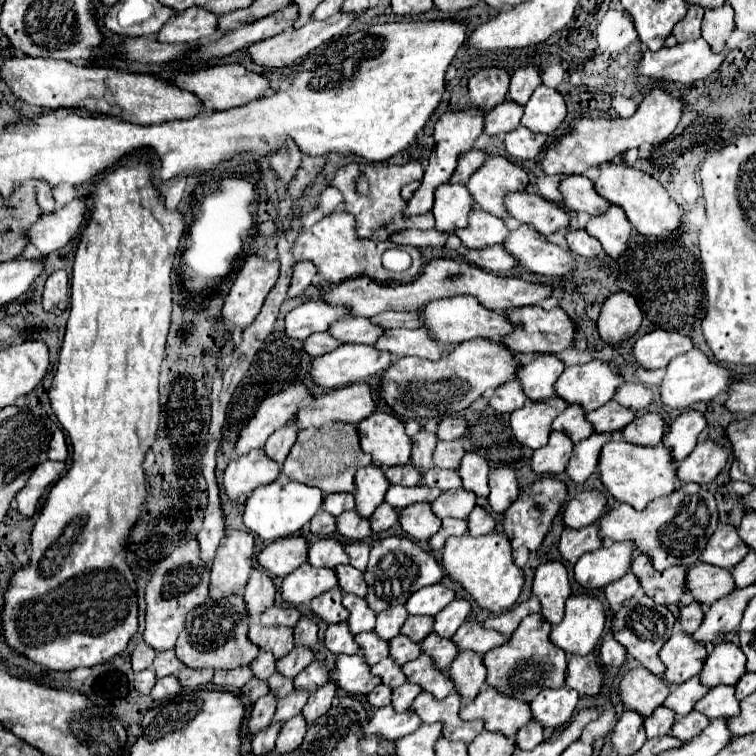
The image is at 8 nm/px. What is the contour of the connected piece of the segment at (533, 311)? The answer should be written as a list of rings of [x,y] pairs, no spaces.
[[[524,306],[518,310],[508,310],[506,316],[514,322],[514,334],[506,336],[502,342],[512,352],[530,352],[530,354],[560,354],[570,348],[576,340],[576,324],[562,308],[544,310],[540,306]]]

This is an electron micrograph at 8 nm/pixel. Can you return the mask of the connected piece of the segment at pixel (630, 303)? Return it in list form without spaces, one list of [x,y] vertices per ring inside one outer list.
[[[616,292],[604,302],[596,324],[600,336],[606,342],[618,344],[634,336],[636,330],[640,328],[640,322],[642,322],[642,312],[638,308],[636,298],[628,292]]]

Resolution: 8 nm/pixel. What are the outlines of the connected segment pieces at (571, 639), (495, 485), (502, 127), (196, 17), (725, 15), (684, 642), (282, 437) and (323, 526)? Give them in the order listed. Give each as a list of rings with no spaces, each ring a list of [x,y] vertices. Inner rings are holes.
[[[572,594],[566,600],[566,614],[550,632],[550,640],[566,654],[590,654],[606,626],[604,604],[588,594]]]
[[[500,466],[490,474],[490,496],[488,502],[494,512],[502,514],[518,498],[518,480],[510,466]]]
[[[506,98],[506,102],[500,102],[492,110],[486,112],[486,128],[484,132],[494,136],[494,134],[506,134],[520,126],[520,118],[524,114],[524,106],[518,102],[512,102]]]
[[[192,6],[182,14],[174,16],[160,30],[158,40],[162,42],[180,42],[194,44],[198,40],[210,38],[218,30],[218,16],[200,6]]]
[[[728,2],[724,6],[704,12],[702,38],[712,46],[712,50],[722,50],[732,30],[734,30],[734,10]]]
[[[676,630],[672,638],[660,650],[660,660],[666,664],[664,678],[676,686],[702,672],[708,650],[702,642],[696,642],[690,634]]]
[[[290,422],[290,424],[282,426],[280,430],[276,430],[276,432],[268,438],[268,442],[266,442],[266,446],[264,446],[266,454],[268,454],[270,458],[274,458],[278,464],[282,464],[282,462],[286,460],[288,452],[292,450],[296,438],[298,438],[298,430],[300,430],[300,428],[298,428],[294,422]]]
[[[320,510],[314,516],[314,522],[310,522],[310,530],[318,536],[330,536],[336,532],[336,516],[328,514],[326,510]]]

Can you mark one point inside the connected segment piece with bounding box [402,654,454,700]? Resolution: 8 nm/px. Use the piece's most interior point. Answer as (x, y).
(422, 671)

